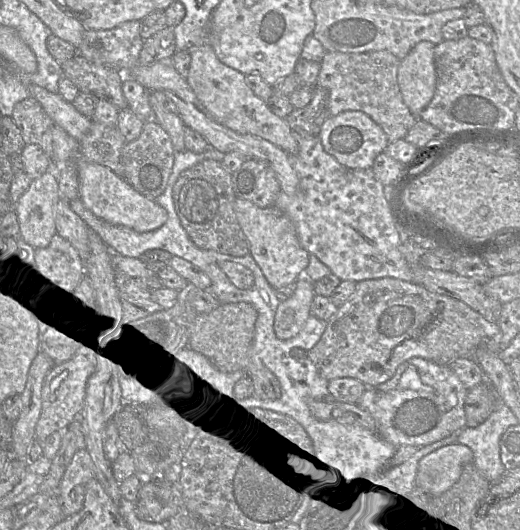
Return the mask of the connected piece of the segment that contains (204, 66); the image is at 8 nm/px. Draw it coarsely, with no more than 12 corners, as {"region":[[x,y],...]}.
{"region":[[210,44],[186,82],[206,112],[289,155],[298,133]]}

